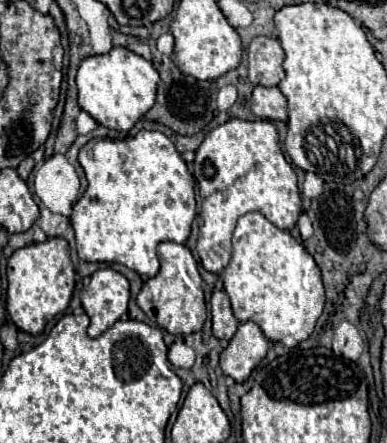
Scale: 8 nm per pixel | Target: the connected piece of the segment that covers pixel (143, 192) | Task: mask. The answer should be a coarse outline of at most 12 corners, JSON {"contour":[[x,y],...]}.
{"contour":[[145,129],[79,151],[79,259],[157,275],[185,243],[195,179]]}

